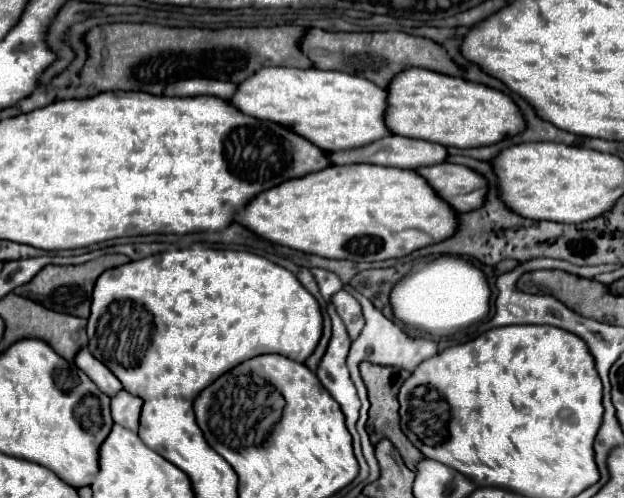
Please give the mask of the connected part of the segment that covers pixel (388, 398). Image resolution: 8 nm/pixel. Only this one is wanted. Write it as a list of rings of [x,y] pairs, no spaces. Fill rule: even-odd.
[[[361,362],[359,364],[359,370],[361,370],[361,378],[367,386],[367,394],[369,394],[369,402],[371,402],[371,408],[369,408],[369,420],[367,420],[367,434],[369,434],[369,440],[375,444],[379,442],[379,438],[387,438],[393,442],[393,446],[399,450],[401,458],[405,460],[405,466],[409,466],[411,470],[415,470],[419,458],[423,458],[423,454],[407,440],[407,436],[401,432],[399,428],[399,402],[397,402],[397,394],[399,394],[399,388],[401,384],[411,376],[407,370],[403,368],[391,368],[391,366],[377,366],[377,364],[371,364],[371,362]]]

